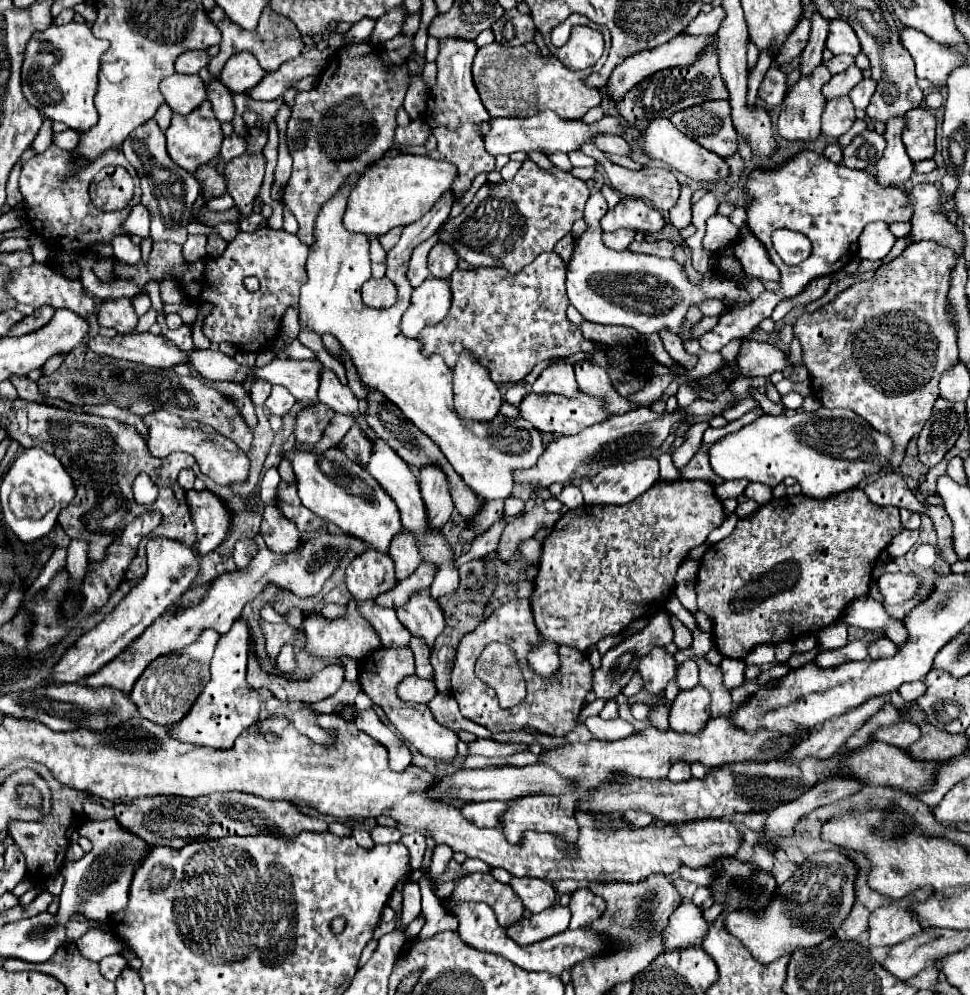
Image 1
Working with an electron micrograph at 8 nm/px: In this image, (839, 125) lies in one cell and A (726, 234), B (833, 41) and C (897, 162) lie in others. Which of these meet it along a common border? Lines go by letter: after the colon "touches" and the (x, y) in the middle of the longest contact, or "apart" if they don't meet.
A: apart
B: apart
C: apart

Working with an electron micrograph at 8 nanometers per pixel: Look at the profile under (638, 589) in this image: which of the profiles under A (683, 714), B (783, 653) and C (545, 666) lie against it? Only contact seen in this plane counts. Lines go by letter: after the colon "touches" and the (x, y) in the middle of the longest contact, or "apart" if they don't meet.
A: apart
B: apart
C: touches (550, 640)

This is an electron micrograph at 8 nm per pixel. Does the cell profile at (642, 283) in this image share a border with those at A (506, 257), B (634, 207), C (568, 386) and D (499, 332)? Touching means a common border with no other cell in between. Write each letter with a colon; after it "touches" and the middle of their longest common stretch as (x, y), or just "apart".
A: touches (584, 206)
B: touches (600, 221)
C: apart
D: touches (565, 284)

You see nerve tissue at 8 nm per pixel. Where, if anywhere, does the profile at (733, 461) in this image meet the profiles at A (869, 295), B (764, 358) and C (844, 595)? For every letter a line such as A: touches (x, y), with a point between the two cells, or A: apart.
A: touches (871, 427)
B: apart
C: touches (827, 496)

